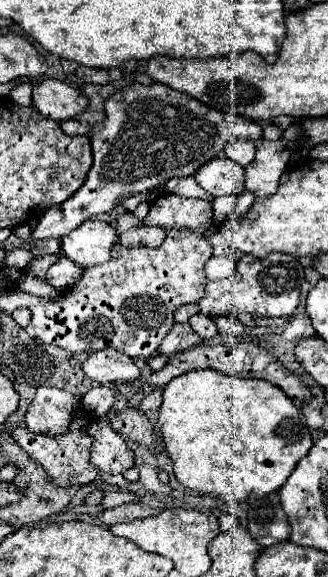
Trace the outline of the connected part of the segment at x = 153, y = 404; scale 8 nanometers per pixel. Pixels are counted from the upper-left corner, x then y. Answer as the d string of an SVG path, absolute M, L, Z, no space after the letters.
M156 389L156 391L150 391L142 403L140 403L140 409L146 413L146 411L156 411L162 403L162 389Z

